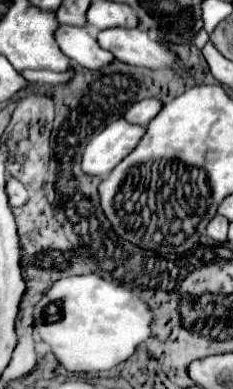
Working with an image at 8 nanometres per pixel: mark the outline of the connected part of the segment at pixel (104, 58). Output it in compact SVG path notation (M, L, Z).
M58 25L56 29L56 43L60 45L62 53L72 61L80 63L86 69L100 69L112 63L114 55L106 53L96 37L88 33L88 27L72 27L72 25Z

